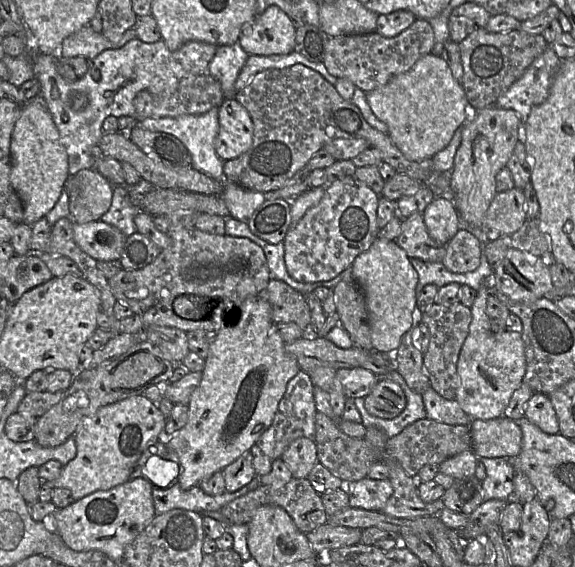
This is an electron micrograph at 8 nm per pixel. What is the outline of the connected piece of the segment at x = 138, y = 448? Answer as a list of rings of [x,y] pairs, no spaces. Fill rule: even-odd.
[[[144,395],[132,396],[106,405],[87,416],[74,433],[76,456],[63,466],[55,487],[67,488],[74,501],[100,490],[127,482],[143,452],[164,437],[166,419]]]

